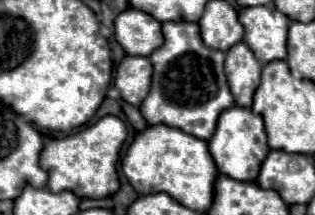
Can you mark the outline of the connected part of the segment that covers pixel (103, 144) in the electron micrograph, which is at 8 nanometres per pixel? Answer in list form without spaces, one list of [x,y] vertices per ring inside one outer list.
[[[104,116],[88,128],[82,128],[64,138],[46,140],[40,152],[40,166],[48,172],[46,188],[50,192],[70,190],[78,198],[106,198],[120,188],[116,162],[126,140],[126,124],[116,116]]]

